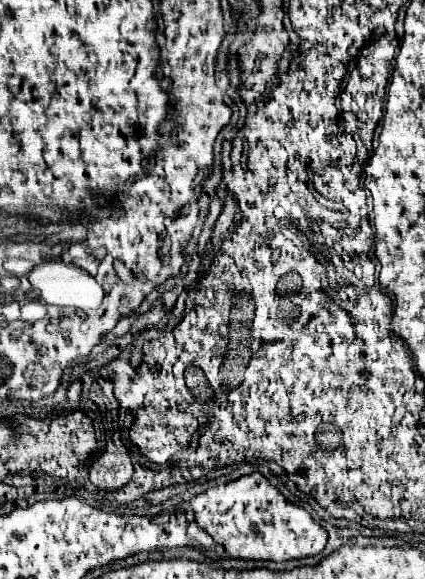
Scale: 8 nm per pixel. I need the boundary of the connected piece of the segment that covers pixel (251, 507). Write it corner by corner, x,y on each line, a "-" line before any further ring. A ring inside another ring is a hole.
259,472
223,486
213,486
191,498
189,506
193,510
195,524
221,544
229,558
285,562
317,556
327,544
327,532
311,518
311,514
287,502
283,494

